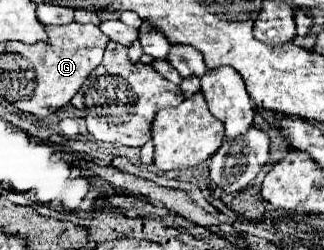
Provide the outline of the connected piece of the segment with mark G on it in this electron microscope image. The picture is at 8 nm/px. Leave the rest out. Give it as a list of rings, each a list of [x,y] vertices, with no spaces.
[[[73,22],[65,26],[45,26],[45,32],[49,36],[47,42],[17,42],[17,52],[21,52],[21,56],[33,64],[33,96],[29,96],[29,100],[17,100],[17,108],[31,112],[37,118],[45,118],[57,108],[69,104],[87,76],[101,64],[105,46],[109,42],[109,38],[95,24]]]

